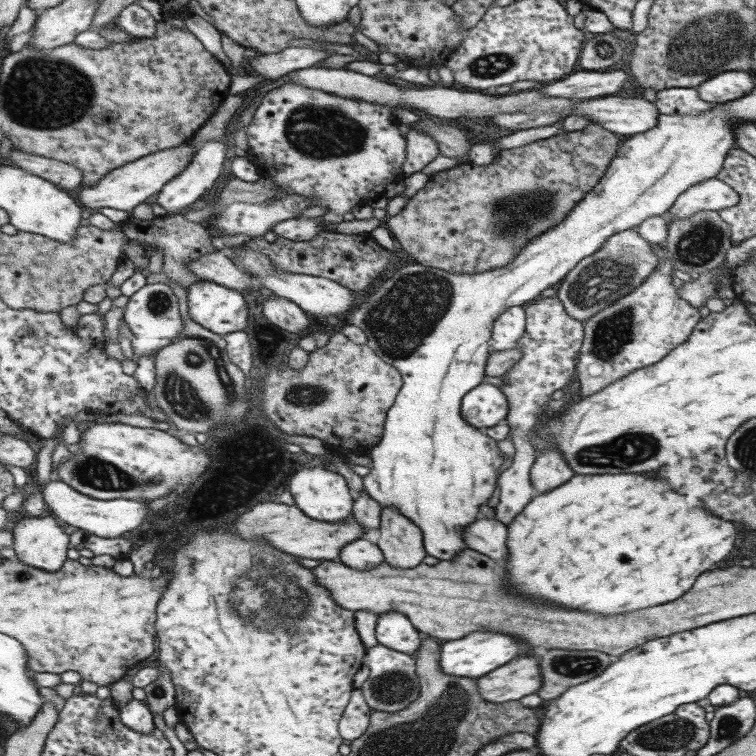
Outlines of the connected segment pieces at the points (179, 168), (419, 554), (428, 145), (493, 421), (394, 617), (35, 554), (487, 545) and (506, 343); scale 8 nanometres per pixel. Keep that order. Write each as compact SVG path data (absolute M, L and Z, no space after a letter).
M190 138L180 146L154 152L154 154L143 156L123 167L116 168L92 186L82 184L82 189L78 193L80 204L84 204L86 208L92 208L95 212L100 208L110 207L132 212L135 206L142 202L149 202L150 196L158 194L164 184L184 171L184 167L192 161L192 157L196 153L197 146L192 144L192 139Z
M381 508L380 538L376 544L392 567L411 569L426 558L422 530L396 508Z
M410 128L406 136L406 160L402 165L402 172L408 177L423 170L424 166L440 155L436 140L419 128Z
M486 382L468 392L461 403L464 420L477 429L502 424L508 411L508 399L502 393L500 386Z
M398 612L379 614L375 635L377 641L386 648L409 655L422 644L419 630L410 619Z
M22 517L9 526L14 535L14 550L20 562L58 572L66 559L70 535L56 520L46 517Z
M495 517L474 520L462 530L462 539L468 548L490 556L496 562L508 558L507 526Z
M512 306L494 320L491 346L494 351L518 348L518 342L525 332L525 310L522 306Z

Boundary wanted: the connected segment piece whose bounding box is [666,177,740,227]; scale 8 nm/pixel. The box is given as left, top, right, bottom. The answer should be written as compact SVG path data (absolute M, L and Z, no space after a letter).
M716 177L706 179L688 187L678 196L666 214L667 227L670 227L674 217L686 219L702 210L718 212L738 204L738 201L740 196L732 186Z

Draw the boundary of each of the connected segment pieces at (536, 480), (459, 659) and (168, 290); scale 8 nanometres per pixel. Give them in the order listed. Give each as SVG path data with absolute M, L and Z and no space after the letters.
M552 448L544 450L540 456L536 457L530 472L531 482L538 490L538 494L558 488L560 484L568 482L573 476L565 458L562 458L558 450L552 450Z
M474 631L456 640L443 641L441 643L440 667L444 673L459 676L461 678L477 679L484 676L510 660L518 656L530 656L538 650L530 647L528 643L522 643L520 639L500 633L498 631Z
M146 283L129 297L123 308L123 320L131 331L132 351L135 359L148 356L154 357L165 347L165 343L173 342L184 331L184 319L178 309L178 297L170 286L165 283Z

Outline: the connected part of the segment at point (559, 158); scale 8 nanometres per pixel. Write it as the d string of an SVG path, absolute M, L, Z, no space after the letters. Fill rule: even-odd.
M591 122L579 132L562 132L530 146L504 149L499 158L487 166L472 162L457 164L448 170L434 173L428 182L395 216L388 218L388 230L402 248L420 264L441 268L451 273L479 273L504 267L534 236L558 225L574 205L580 202L616 156L620 136ZM540 164L546 180L540 178Z

